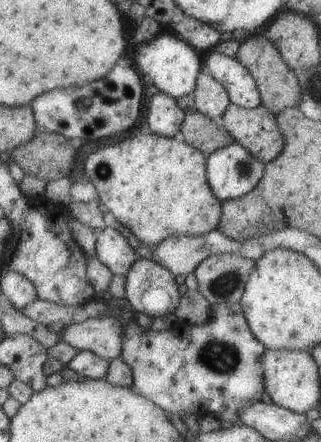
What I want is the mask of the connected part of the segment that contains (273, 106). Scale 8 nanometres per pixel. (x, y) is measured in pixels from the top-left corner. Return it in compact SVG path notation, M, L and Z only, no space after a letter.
M261 32L252 34L247 41L240 44L236 58L255 78L262 105L274 116L277 115L277 112L283 112L285 108L299 107L299 104L301 104L301 90L297 76L285 64L279 50Z

